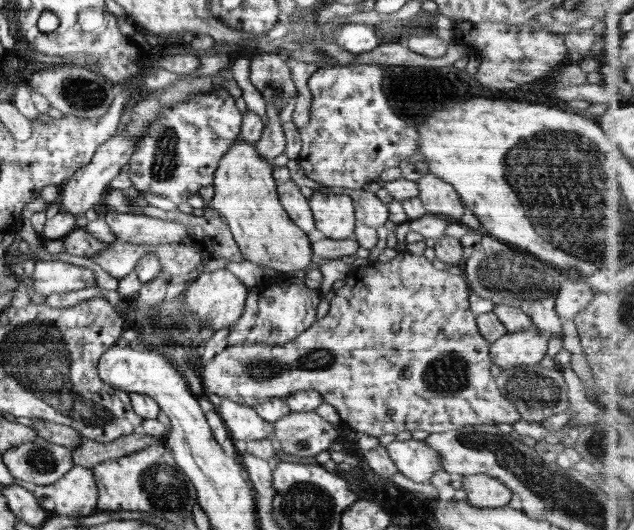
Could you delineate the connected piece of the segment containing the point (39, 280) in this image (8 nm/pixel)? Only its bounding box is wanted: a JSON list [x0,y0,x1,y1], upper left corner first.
[31,260,96,298]

